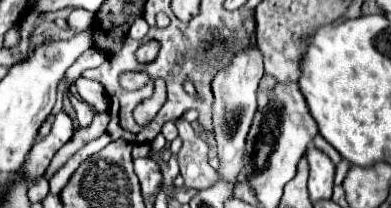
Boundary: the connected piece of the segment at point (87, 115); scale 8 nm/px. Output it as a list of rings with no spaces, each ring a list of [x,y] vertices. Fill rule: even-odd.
[[[71,96],[71,104],[73,104],[73,108],[75,108],[75,112],[77,112],[77,120],[79,120],[79,126],[89,126],[91,124],[91,120],[93,120],[93,110],[91,110],[91,106],[89,104],[85,104],[85,102],[81,102],[81,100],[77,100],[77,98],[73,98]]]

